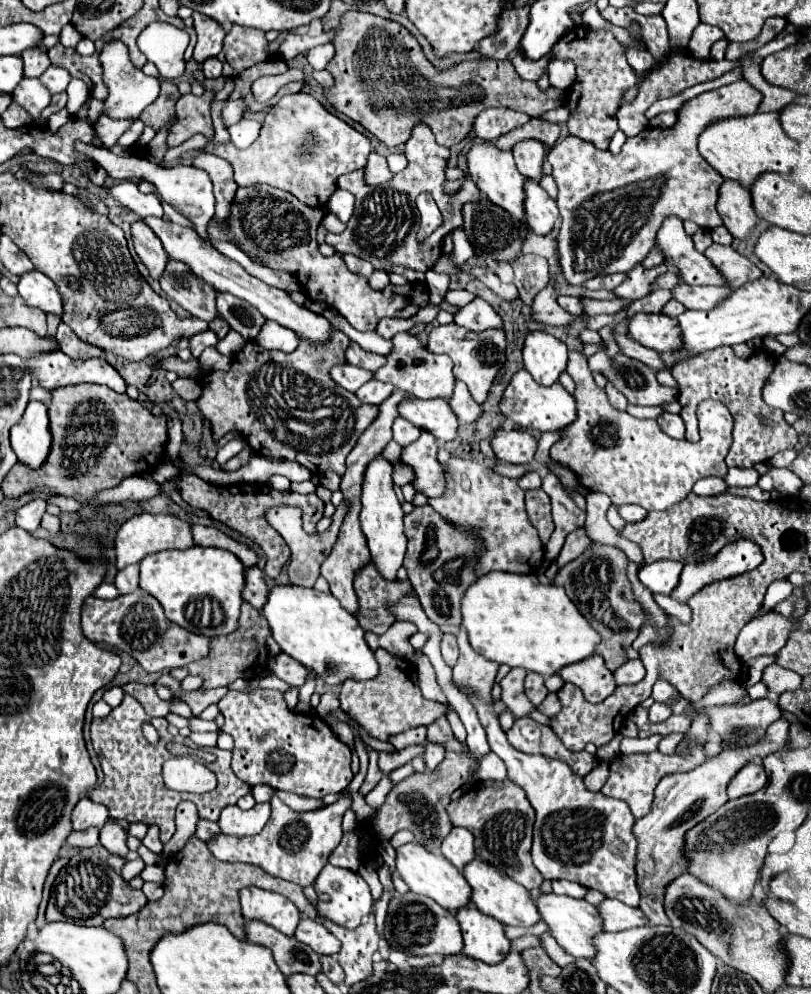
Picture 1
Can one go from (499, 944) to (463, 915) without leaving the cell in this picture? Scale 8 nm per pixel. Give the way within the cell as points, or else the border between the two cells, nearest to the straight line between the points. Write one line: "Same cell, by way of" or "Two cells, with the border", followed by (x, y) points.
Same cell, by way of (478, 922)

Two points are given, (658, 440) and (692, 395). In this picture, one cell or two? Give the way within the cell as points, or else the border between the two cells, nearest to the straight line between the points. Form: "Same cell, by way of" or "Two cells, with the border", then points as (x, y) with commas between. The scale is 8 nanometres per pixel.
Two cells, with the border (685, 440), (691, 442), (699, 441), (697, 408), (705, 400), (721, 401), (730, 410), (734, 420), (733, 433)

